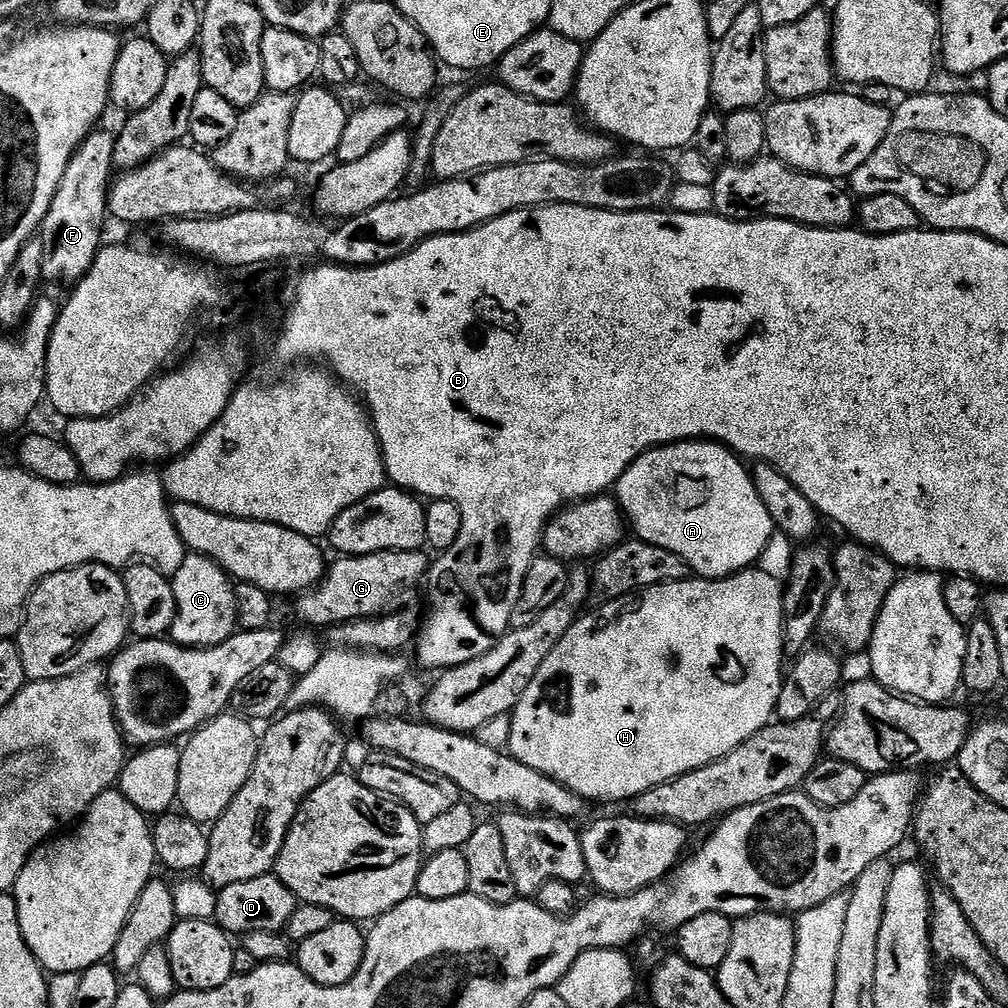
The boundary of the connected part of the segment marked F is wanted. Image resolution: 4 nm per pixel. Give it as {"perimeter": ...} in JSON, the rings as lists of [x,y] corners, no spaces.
{"perimeter":[[[94,130],[78,146],[76,153],[70,158],[70,166],[66,166],[66,174],[62,174],[62,182],[58,186],[58,194],[50,202],[50,210],[46,214],[39,240],[44,244],[43,279],[57,280],[60,284],[75,285],[90,270],[102,247],[100,231],[104,228],[104,220],[108,215],[108,190],[114,179],[114,146],[116,137],[110,131]]]}

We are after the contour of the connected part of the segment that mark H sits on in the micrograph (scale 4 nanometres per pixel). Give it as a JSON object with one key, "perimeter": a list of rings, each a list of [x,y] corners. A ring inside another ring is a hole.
{"perimeter":[[[753,566],[721,580],[689,578],[678,582],[670,582],[669,584],[650,586],[641,590],[641,592],[631,592],[617,600],[604,600],[601,603],[601,608],[596,608],[593,612],[591,610],[585,611],[580,619],[574,622],[574,626],[570,626],[570,630],[566,630],[566,634],[558,642],[558,646],[554,646],[554,650],[550,650],[550,654],[546,654],[546,662],[542,662],[542,666],[538,666],[538,674],[534,674],[534,682],[530,682],[530,686],[526,686],[522,698],[516,703],[515,709],[511,713],[512,729],[510,730],[510,738],[506,747],[507,751],[518,762],[522,762],[526,766],[530,766],[534,770],[554,778],[560,784],[565,784],[567,788],[574,790],[588,802],[592,802],[592,800],[625,800],[625,802],[631,802],[635,800],[638,794],[642,794],[654,786],[664,784],[667,780],[678,778],[690,770],[701,768],[726,754],[730,754],[730,750],[742,746],[742,742],[746,742],[754,734],[758,734],[758,730],[762,730],[768,724],[773,723],[776,716],[778,694],[784,689],[784,681],[786,679],[786,664],[784,668],[784,660],[786,661],[786,653],[784,651],[784,589],[785,585],[781,581],[770,578],[770,574],[766,574],[760,571],[759,567]]]}

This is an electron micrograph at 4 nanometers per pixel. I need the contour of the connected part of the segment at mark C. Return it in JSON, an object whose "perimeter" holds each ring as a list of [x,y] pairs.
{"perimeter":[[[188,554],[176,576],[171,577],[176,617],[171,639],[184,648],[213,648],[226,642],[237,631],[234,581],[210,558]]]}

